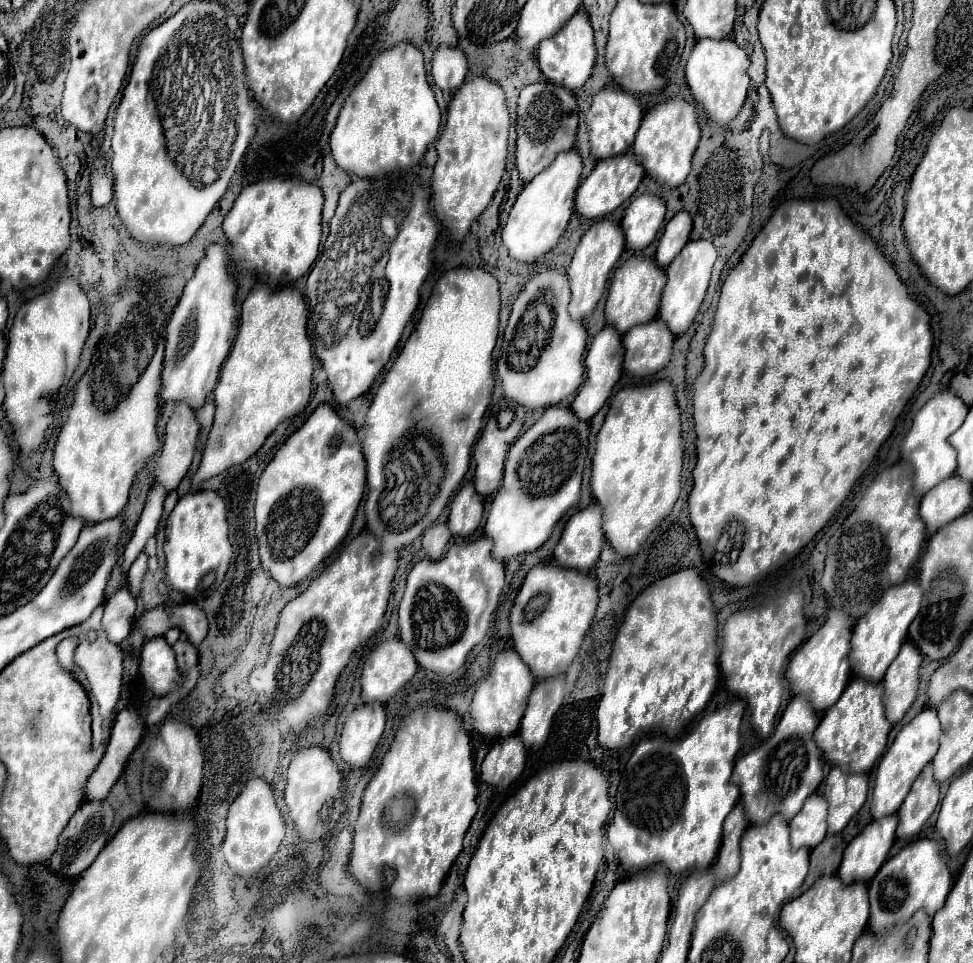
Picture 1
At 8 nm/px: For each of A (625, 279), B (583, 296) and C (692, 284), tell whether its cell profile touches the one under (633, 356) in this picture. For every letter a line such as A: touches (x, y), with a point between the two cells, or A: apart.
A: touches (639, 324)
B: apart
C: touches (667, 325)

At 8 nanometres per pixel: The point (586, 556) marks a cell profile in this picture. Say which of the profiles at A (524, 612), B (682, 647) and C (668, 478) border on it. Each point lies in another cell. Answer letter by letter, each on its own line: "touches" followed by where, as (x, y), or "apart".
A: touches (571, 568)
B: apart
C: touches (601, 519)

